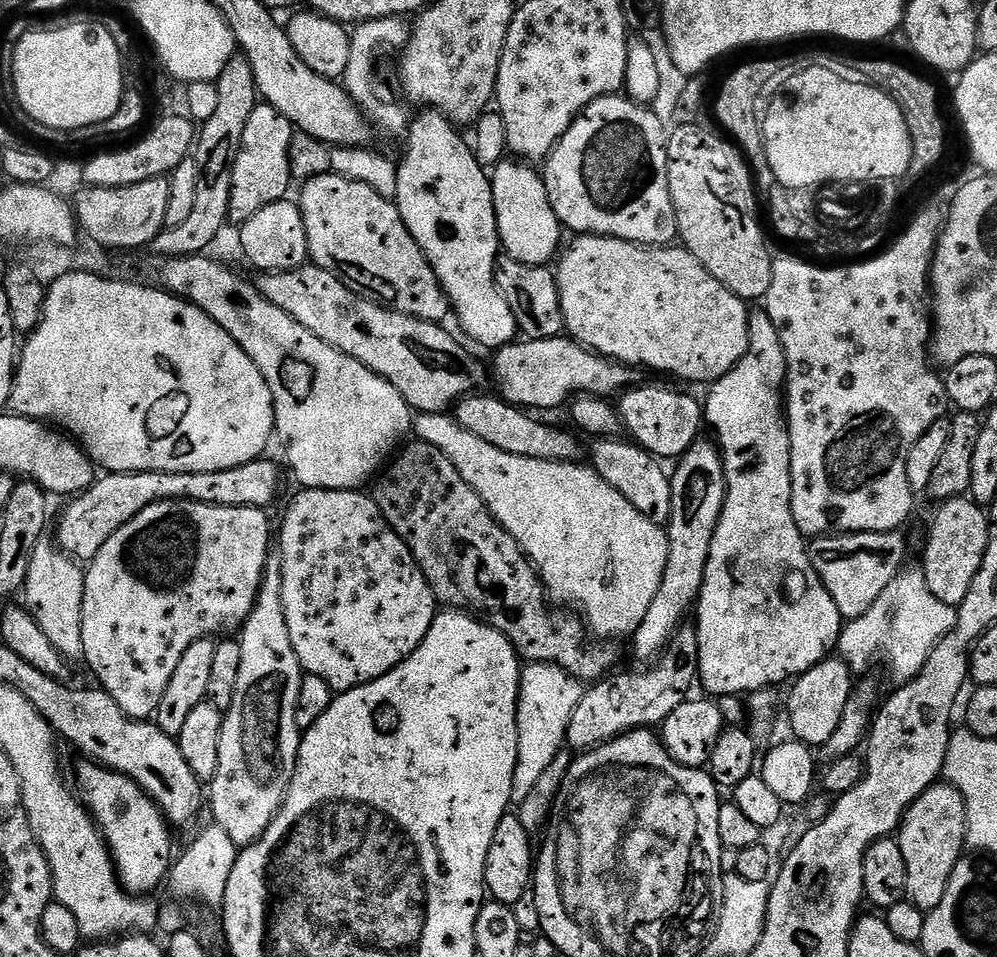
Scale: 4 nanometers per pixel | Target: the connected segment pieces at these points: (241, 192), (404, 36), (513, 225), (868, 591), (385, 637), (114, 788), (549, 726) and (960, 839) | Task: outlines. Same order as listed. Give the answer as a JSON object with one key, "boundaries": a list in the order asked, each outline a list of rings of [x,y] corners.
{"boundaries":[[[[257,103],[254,114],[250,114],[250,122],[246,122],[246,130],[242,134],[242,146],[234,162],[228,211],[233,221],[248,220],[254,214],[258,214],[262,206],[270,206],[289,195],[288,184],[293,183],[293,178],[288,151],[293,135],[292,123],[285,116],[278,114],[278,110],[274,110],[266,103]]],[[[398,16],[368,20],[364,24],[355,25],[350,35],[350,62],[346,62],[342,77],[344,89],[367,116],[368,123],[377,133],[385,132],[388,136],[396,136],[400,132],[401,135],[410,123],[410,115],[408,116],[407,112],[409,109],[403,103],[395,104],[387,86],[380,84],[380,76],[376,73],[376,60],[382,59],[387,52],[392,52],[395,48],[400,50],[407,45],[410,35],[409,21]]],[[[514,158],[503,159],[491,171],[491,194],[500,245],[507,259],[545,267],[557,255],[556,245],[564,235],[564,228],[550,206],[541,173],[532,168],[535,167]]],[[[903,531],[850,532],[829,534],[808,544],[808,557],[824,589],[834,598],[845,621],[857,620],[878,602],[882,590],[900,573],[905,565]]],[[[305,488],[297,491],[292,505],[284,512],[284,521],[280,524],[280,577],[282,578],[282,606],[286,614],[286,630],[290,630],[290,646],[294,646],[294,654],[298,654],[301,669],[309,676],[322,678],[333,693],[349,692],[372,680],[382,678],[394,666],[398,666],[426,638],[430,626],[438,611],[436,595],[430,590],[422,570],[416,564],[416,559],[410,554],[406,542],[398,538],[398,534],[386,522],[386,518],[378,510],[375,499],[371,495],[363,496],[363,491],[330,490],[329,488]]],[[[84,762],[76,772],[76,780],[79,795],[104,834],[124,889],[129,894],[152,894],[159,884],[161,887],[165,883],[174,860],[172,836],[168,833],[170,825],[164,819],[164,813],[133,780],[120,772]]],[[[525,663],[520,670],[520,693],[516,717],[518,718],[518,762],[514,766],[512,804],[526,802],[538,778],[558,758],[568,738],[568,727],[578,702],[582,702],[585,685],[556,664]]],[[[937,782],[927,788],[905,810],[898,839],[902,858],[906,858],[906,899],[925,914],[932,912],[934,906],[942,902],[950,874],[954,874],[954,866],[958,866],[960,857],[966,852],[966,802],[959,790],[947,782]]]]}

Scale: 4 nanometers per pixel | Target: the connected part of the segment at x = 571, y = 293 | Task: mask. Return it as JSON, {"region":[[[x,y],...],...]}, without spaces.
{"region":[[[580,234],[573,240],[576,241],[565,252],[563,249],[559,253],[558,262],[560,260],[560,265],[557,266],[556,264],[554,271],[564,326],[567,335],[577,344],[591,348],[599,356],[607,356],[610,360],[617,360],[619,364],[629,366],[645,364],[646,367],[653,368],[656,372],[669,372],[670,375],[677,376],[680,380],[689,380],[692,384],[704,384],[703,386],[711,385],[722,379],[744,357],[748,349],[749,305],[741,296],[735,296],[729,288],[722,286],[722,282],[718,282],[718,278],[711,276],[706,270],[706,266],[702,266],[702,262],[698,262],[698,258],[694,258],[694,254],[690,254],[687,248],[683,246],[645,246],[632,244],[628,240],[619,240],[617,236],[594,236],[591,234]]]}

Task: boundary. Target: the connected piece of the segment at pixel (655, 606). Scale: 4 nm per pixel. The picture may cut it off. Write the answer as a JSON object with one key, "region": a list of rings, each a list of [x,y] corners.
{"region":[[[697,439],[687,452],[679,457],[680,464],[671,473],[672,497],[670,498],[670,518],[666,525],[668,533],[668,553],[666,570],[662,570],[662,583],[658,585],[658,594],[642,618],[642,626],[630,637],[632,652],[644,662],[652,662],[668,646],[669,640],[676,634],[680,620],[693,611],[700,599],[704,585],[706,562],[710,558],[710,542],[714,542],[714,530],[720,521],[724,509],[724,499],[728,493],[724,477],[724,457],[711,439]]]}

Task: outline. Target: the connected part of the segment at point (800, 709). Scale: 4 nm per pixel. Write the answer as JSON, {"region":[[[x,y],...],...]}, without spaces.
{"region":[[[825,658],[809,672],[795,677],[793,684],[796,685],[788,696],[788,724],[792,727],[791,735],[802,744],[823,746],[842,722],[846,702],[854,691],[854,673],[843,660]]]}

